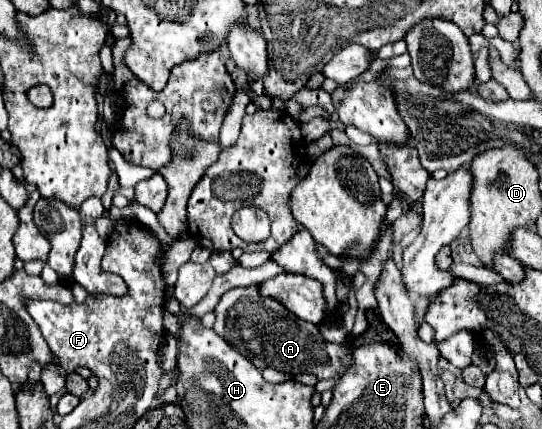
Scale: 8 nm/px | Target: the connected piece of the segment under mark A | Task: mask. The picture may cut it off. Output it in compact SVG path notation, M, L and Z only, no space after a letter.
M256 285L226 291L214 313L214 331L260 371L272 367L290 375L306 371L318 379L332 379L344 375L354 365L352 351L346 345L324 341L316 325L290 315L276 299L260 297Z

